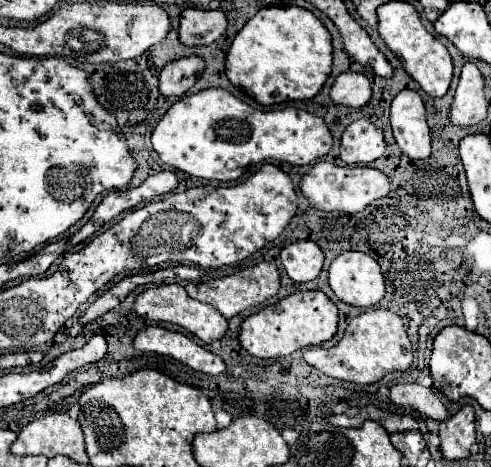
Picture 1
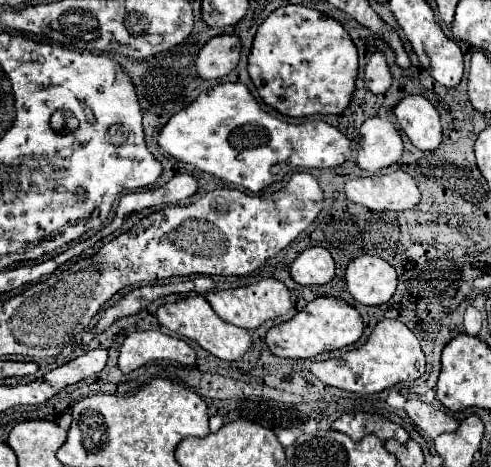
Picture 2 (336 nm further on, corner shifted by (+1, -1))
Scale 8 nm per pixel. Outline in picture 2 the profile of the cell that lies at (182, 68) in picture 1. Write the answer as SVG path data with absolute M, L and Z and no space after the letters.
M217 35L207 41L197 57L197 73L201 79L217 79L229 75L241 55L241 39L237 35Z

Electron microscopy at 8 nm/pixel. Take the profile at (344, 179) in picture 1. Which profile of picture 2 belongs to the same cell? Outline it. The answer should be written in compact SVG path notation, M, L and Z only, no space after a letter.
M401 169L387 175L351 179L345 185L345 195L371 211L407 211L421 201L421 191L413 177Z

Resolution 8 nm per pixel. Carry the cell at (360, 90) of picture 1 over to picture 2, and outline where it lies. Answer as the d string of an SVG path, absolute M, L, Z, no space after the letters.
M375 51L365 67L365 85L371 89L371 93L377 93L377 95L385 93L391 85L391 71L381 51Z

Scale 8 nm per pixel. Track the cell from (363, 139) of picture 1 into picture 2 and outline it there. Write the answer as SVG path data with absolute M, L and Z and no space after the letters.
M371 117L361 125L357 165L369 173L379 173L381 169L397 163L403 155L403 141L393 123Z

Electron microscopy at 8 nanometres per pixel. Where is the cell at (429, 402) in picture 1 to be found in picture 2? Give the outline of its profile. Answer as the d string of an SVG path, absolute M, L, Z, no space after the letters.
M415 399L405 405L405 411L407 411L409 419L431 439L435 439L441 433L451 433L459 427L459 423L453 417L445 415L441 409L437 409L433 405L425 405Z

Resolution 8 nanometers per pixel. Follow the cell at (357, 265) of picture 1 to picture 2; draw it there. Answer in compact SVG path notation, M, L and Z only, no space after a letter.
M361 255L347 267L347 289L363 305L387 303L397 287L397 273L381 257Z

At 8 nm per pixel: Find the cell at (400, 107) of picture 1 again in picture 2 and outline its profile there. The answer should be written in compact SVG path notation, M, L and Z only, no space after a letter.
M421 95L405 97L395 115L409 141L421 151L435 151L443 139L443 129L437 109Z

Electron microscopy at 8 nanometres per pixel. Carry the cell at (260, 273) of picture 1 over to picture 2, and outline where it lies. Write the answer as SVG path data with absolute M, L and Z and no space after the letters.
M261 279L255 285L249 287L239 287L239 289L227 289L227 291L211 291L205 295L207 301L211 303L213 311L225 319L231 325L239 325L247 331L255 331L261 327L265 321L271 321L275 317L285 315L291 309L291 293L285 287L285 283L277 279Z

